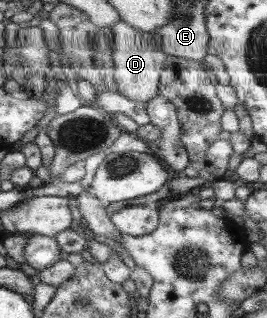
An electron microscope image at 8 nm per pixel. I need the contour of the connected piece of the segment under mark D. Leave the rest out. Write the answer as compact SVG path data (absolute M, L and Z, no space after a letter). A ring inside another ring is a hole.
M120 17L109 28L114 32L113 78L117 82L117 91L128 99L146 103L158 93L159 75L168 55L150 47L149 32L140 31L124 23Z

